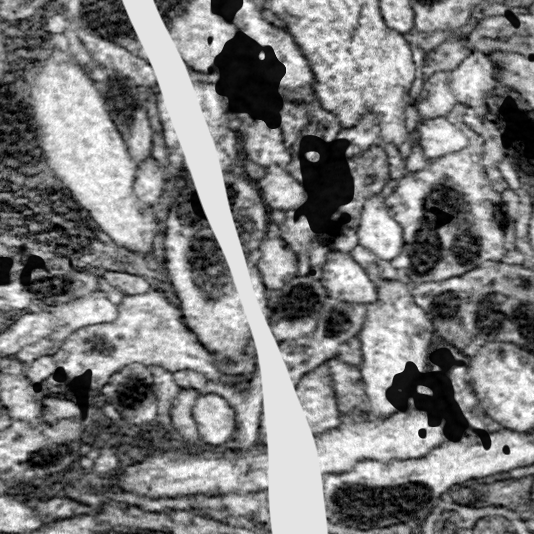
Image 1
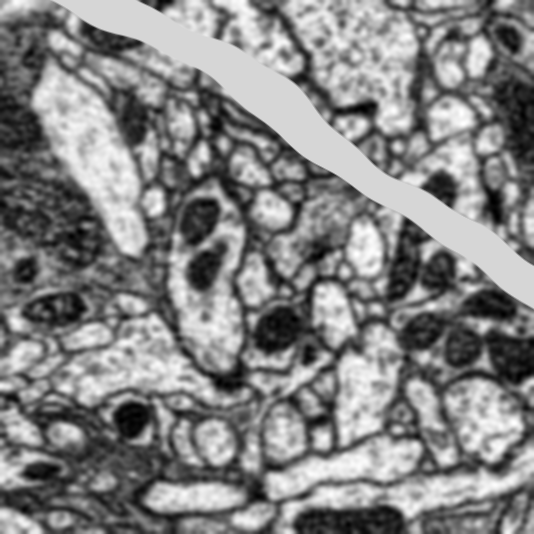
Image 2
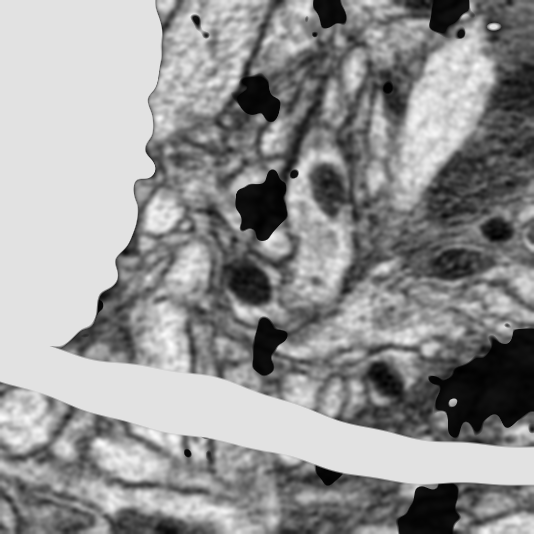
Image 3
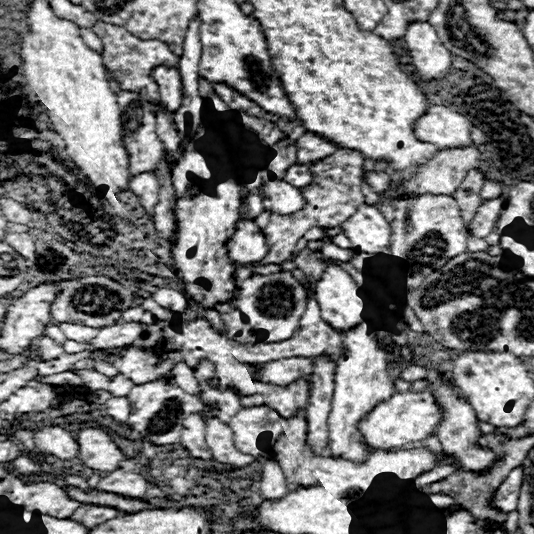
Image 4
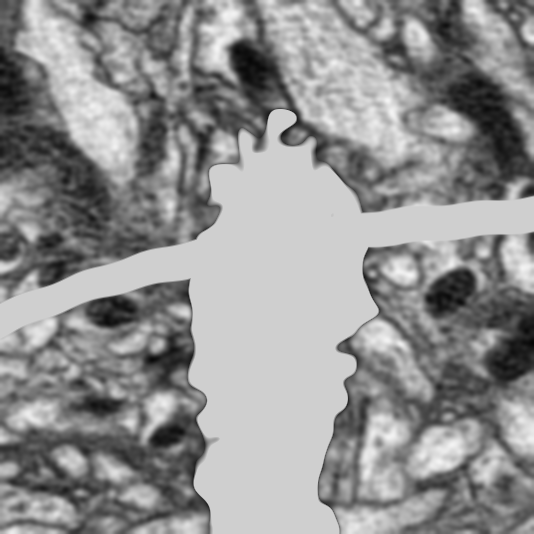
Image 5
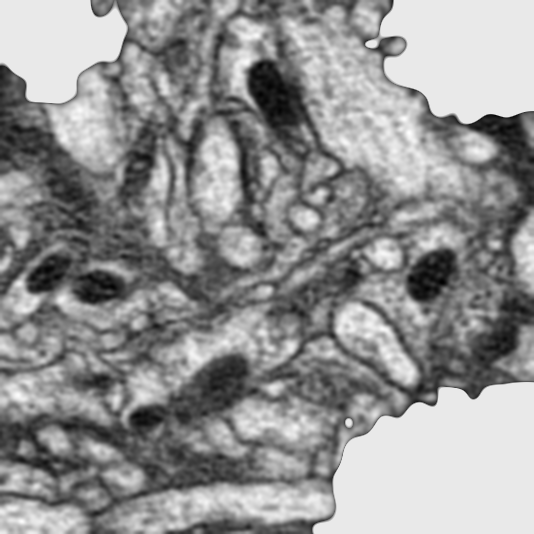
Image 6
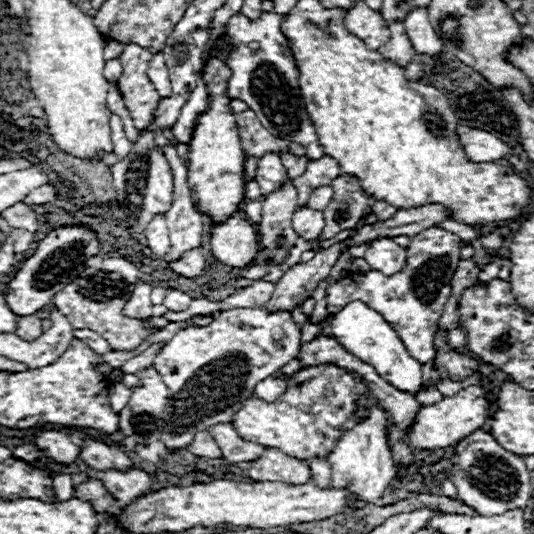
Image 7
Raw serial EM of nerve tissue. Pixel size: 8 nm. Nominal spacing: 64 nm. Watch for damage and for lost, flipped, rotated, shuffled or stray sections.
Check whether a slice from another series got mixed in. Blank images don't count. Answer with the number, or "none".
none

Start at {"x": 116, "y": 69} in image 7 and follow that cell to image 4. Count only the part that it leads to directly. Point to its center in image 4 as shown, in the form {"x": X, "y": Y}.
{"x": 90, "y": 37}

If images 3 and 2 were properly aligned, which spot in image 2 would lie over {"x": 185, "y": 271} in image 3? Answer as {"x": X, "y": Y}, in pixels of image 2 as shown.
{"x": 339, "y": 329}

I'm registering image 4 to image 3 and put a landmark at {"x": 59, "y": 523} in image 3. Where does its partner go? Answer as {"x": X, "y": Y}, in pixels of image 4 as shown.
{"x": 460, "y": 492}

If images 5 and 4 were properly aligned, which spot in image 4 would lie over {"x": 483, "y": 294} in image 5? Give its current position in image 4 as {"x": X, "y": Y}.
{"x": 454, "y": 259}

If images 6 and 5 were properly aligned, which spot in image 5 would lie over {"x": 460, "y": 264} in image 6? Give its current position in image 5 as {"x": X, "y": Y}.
{"x": 478, "y": 286}

